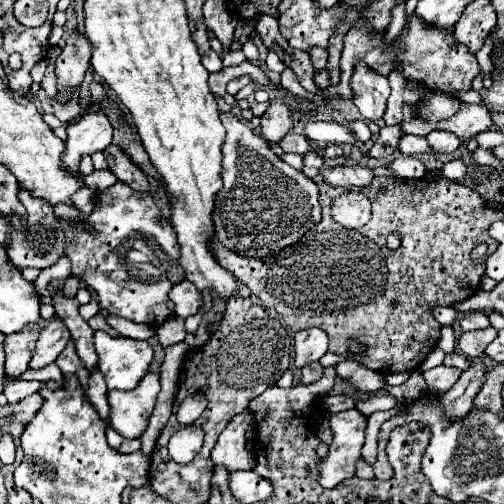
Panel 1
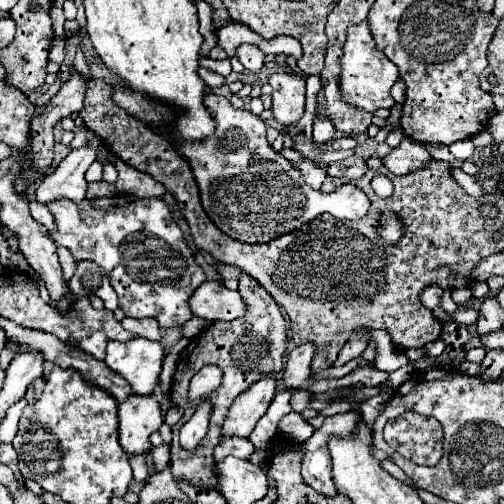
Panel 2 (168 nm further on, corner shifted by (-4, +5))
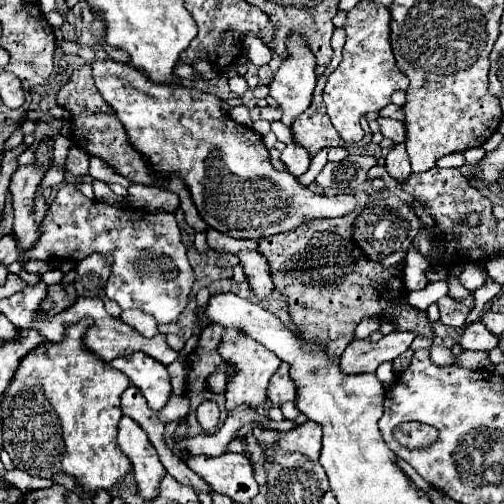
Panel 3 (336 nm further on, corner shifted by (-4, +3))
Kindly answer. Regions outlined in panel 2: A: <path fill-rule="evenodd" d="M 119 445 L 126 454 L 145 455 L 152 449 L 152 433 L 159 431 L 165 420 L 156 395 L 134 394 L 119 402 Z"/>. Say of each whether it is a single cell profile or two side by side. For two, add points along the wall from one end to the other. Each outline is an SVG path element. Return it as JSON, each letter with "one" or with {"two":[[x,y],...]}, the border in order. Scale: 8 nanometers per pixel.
{"A":"one"}

